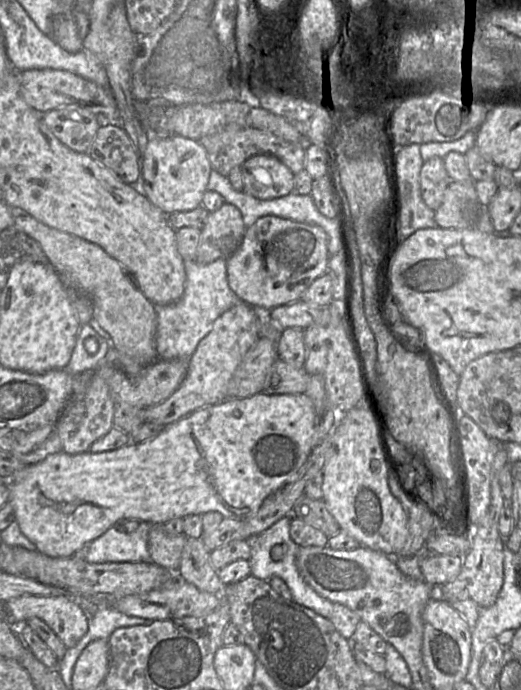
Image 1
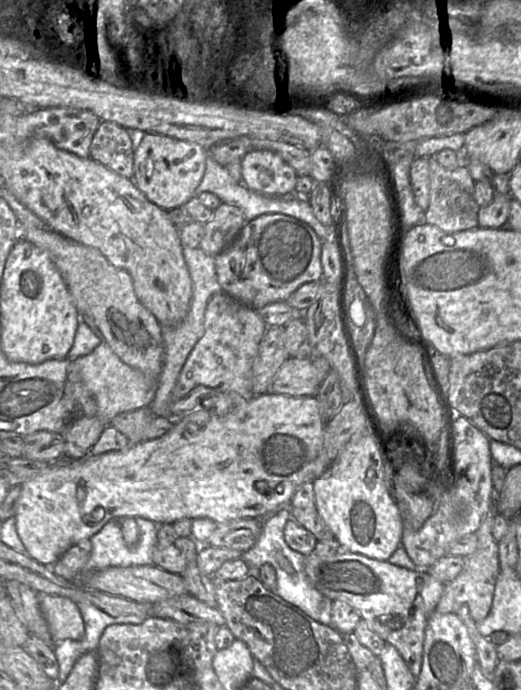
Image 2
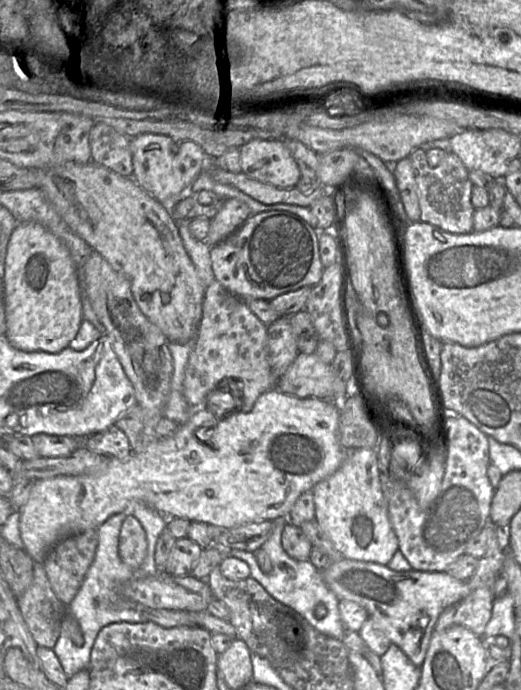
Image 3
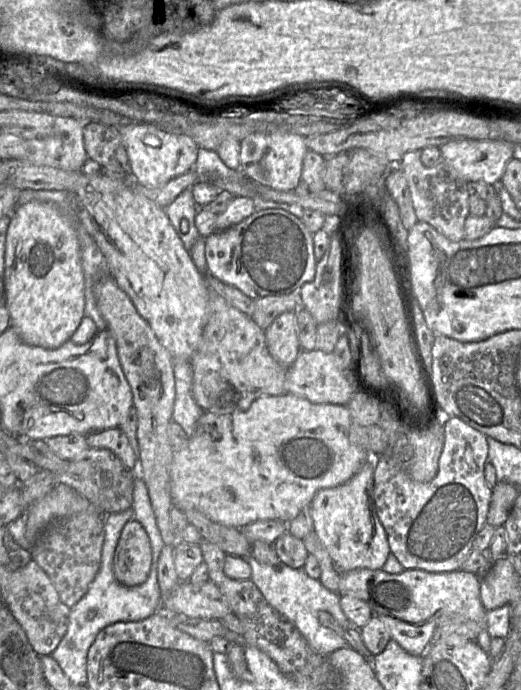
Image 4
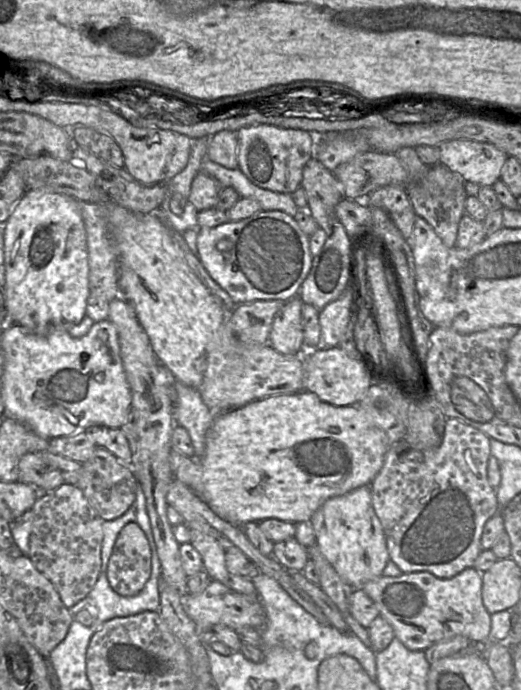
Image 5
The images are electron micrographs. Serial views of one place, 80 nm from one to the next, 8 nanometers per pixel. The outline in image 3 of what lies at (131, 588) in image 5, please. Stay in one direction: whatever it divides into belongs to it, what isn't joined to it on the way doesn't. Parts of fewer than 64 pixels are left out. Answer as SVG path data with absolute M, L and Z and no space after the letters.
M128 515L124 520L119 537L119 556L132 569L141 566L147 555L147 538L140 522Z

